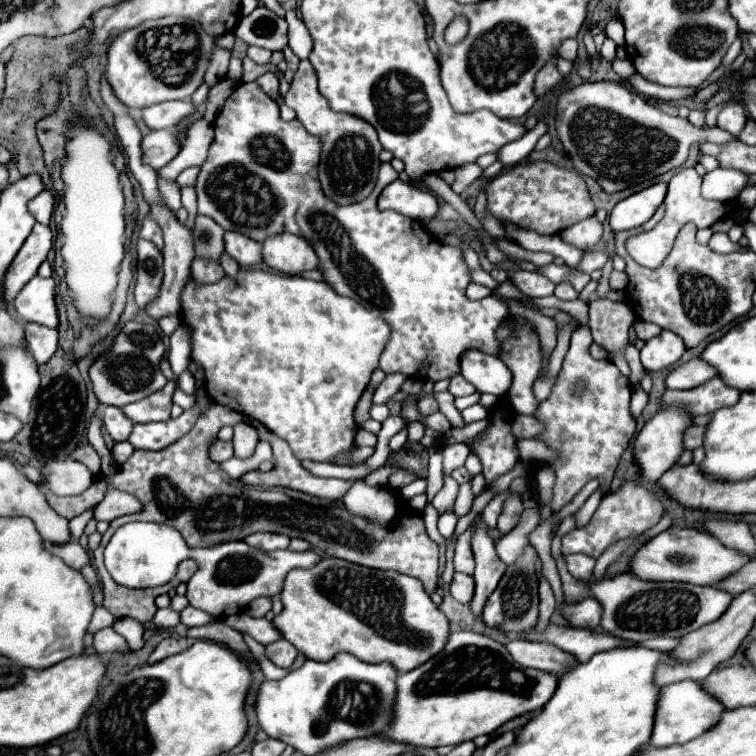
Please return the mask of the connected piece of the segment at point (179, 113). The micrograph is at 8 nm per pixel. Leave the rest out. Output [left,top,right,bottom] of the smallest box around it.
[141,102,195,130]

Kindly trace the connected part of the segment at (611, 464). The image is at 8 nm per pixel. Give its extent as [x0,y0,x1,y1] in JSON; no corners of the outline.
[537,326,635,512]

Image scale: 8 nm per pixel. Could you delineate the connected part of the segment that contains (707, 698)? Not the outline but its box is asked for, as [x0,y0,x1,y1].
[651,680,725,746]

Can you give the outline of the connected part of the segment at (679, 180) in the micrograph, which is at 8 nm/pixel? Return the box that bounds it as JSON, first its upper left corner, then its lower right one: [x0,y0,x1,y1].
[627,168,735,268]

